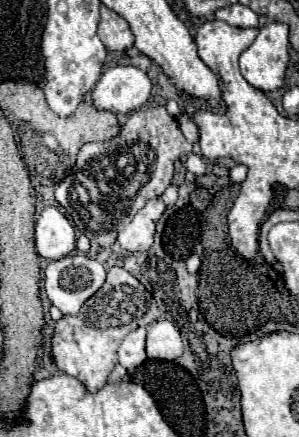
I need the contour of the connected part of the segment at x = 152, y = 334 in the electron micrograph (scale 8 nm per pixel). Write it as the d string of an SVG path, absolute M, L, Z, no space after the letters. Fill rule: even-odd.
M154 321L148 325L148 339L146 339L146 353L150 359L160 361L174 361L182 355L182 335L172 321Z

